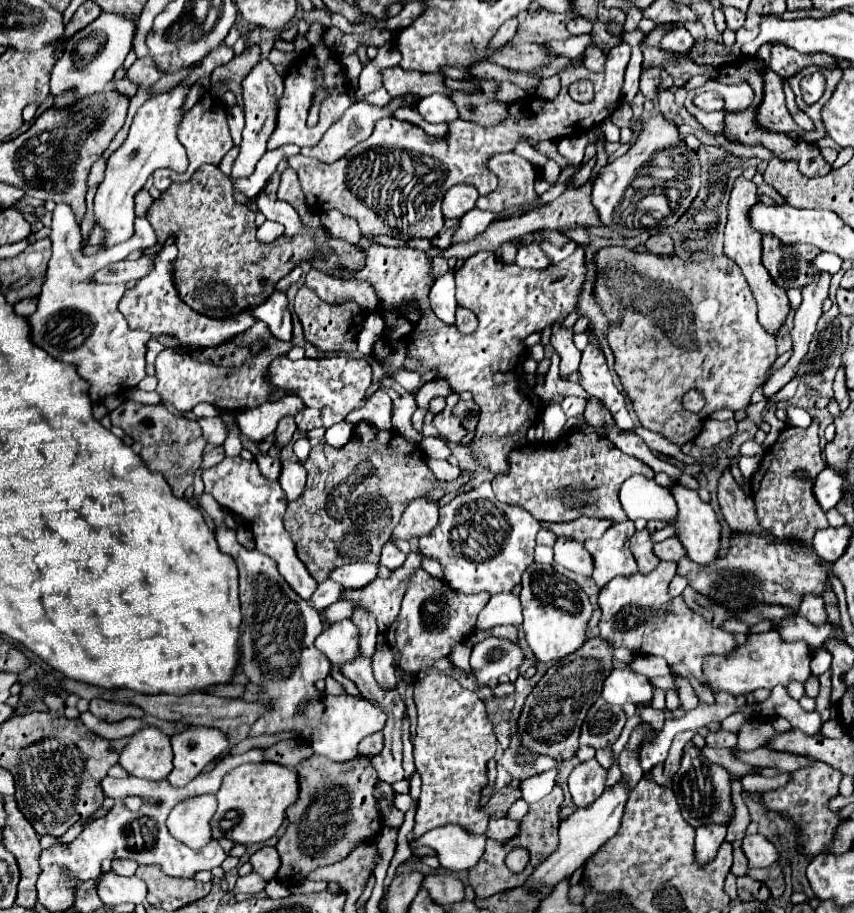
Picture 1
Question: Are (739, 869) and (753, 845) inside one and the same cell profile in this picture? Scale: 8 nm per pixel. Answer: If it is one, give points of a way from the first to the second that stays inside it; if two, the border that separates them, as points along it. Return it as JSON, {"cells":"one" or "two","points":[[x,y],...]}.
{"cells":"two","points":[[742,848],[742,850],[745,852],[745,855],[747,856],[748,866],[750,868]]}

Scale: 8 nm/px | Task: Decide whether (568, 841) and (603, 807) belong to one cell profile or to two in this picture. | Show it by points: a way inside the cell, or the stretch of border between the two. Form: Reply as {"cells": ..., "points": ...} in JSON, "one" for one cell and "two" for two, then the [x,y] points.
{"cells":"one","points":[[588,827]]}

